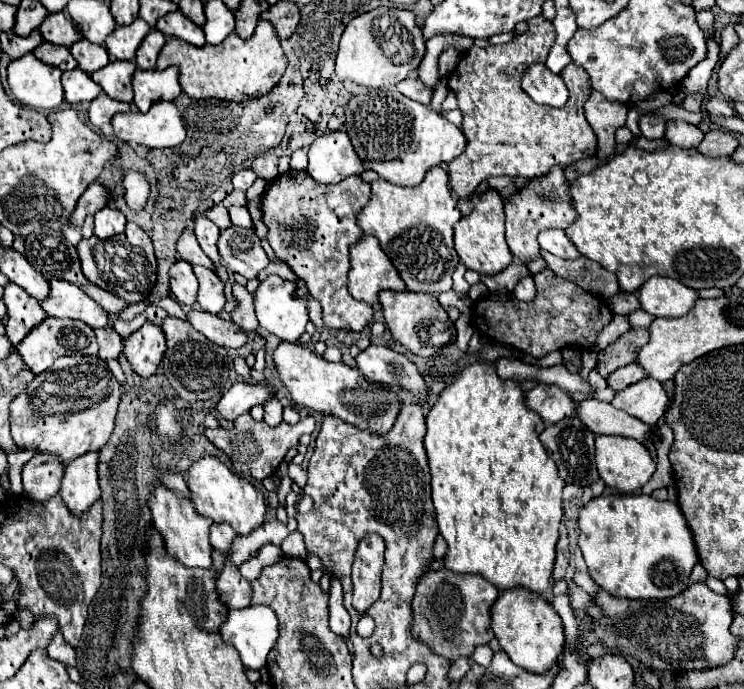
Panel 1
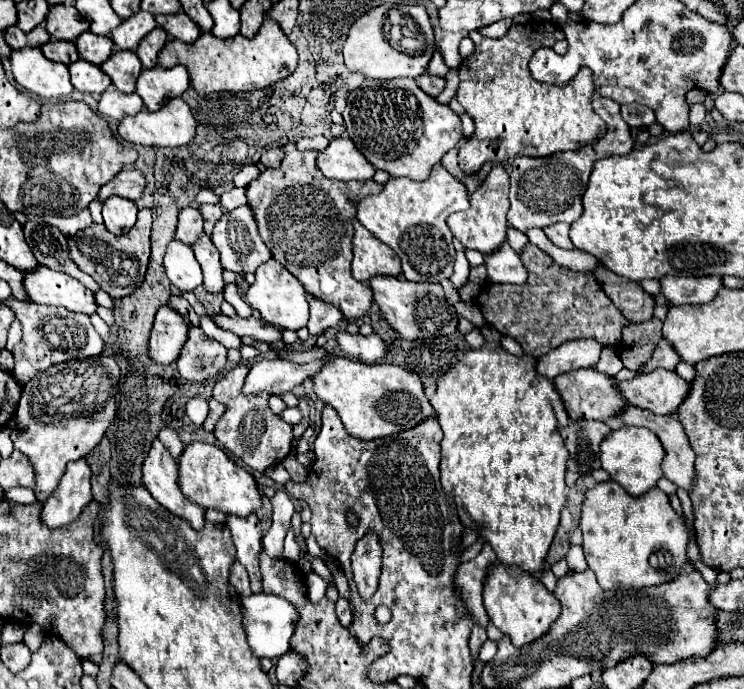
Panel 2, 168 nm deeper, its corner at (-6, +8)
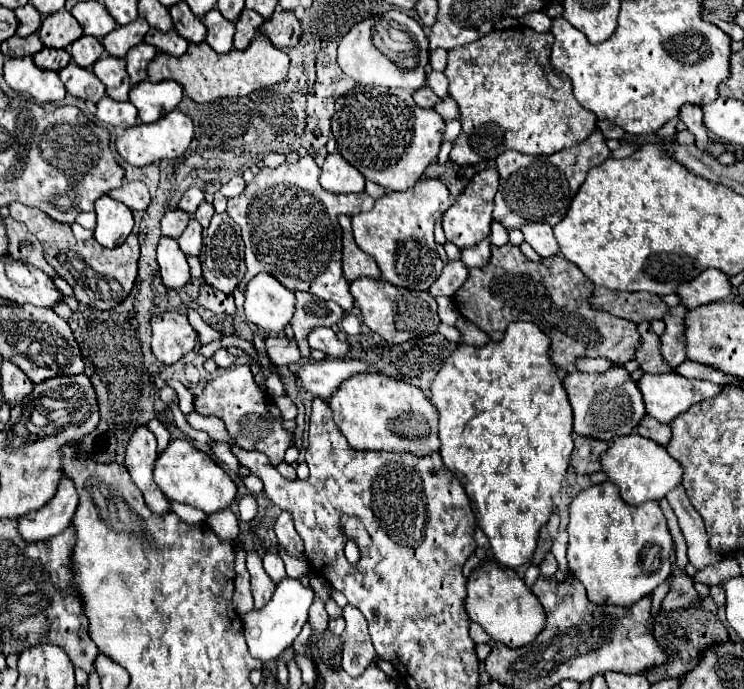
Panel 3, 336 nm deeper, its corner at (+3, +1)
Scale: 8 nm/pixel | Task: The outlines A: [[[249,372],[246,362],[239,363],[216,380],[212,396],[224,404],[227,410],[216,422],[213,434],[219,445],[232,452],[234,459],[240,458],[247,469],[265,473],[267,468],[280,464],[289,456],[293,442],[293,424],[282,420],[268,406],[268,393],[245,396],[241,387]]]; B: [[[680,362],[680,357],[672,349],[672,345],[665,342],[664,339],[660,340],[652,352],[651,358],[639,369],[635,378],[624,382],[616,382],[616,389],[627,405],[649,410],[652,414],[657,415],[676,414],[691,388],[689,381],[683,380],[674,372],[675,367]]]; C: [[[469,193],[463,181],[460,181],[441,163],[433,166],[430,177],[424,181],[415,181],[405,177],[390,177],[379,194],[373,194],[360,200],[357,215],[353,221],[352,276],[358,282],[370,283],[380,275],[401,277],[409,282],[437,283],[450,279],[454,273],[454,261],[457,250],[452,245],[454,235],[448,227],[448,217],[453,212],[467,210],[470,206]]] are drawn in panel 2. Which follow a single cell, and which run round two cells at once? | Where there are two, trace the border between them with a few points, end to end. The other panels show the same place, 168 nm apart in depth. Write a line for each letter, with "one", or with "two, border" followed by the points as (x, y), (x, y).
A: one
B: two, border (673, 371), (663, 367), (656, 367), (646, 372), (638, 372)
C: two, border (356, 219), (397, 255), (400, 260), (402, 275)

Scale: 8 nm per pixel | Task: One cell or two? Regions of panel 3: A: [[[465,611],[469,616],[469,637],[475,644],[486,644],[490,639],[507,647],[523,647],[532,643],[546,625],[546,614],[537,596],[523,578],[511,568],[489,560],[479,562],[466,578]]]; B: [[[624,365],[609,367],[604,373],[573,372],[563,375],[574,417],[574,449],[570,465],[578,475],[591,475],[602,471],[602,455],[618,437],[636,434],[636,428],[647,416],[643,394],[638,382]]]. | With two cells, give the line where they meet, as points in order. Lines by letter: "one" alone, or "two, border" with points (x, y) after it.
A: two, border (470, 622), (476, 622), (491, 638)
B: two, border (574, 434), (597, 438), (609, 444)

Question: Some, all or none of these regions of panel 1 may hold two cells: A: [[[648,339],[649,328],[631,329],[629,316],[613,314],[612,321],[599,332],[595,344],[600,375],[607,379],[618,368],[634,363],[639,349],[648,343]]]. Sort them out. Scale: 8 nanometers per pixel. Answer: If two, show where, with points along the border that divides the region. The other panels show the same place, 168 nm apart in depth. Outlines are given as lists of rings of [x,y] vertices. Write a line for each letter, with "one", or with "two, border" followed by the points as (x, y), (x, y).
A: two, border (630, 329), (614, 341), (598, 351)

